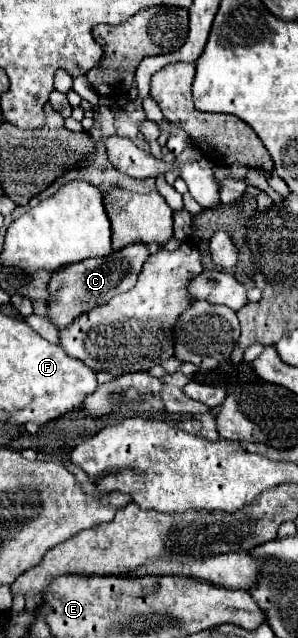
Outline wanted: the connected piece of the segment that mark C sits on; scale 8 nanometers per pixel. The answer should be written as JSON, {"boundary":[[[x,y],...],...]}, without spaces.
{"boundary":[[[134,243],[134,245],[126,245],[120,251],[110,253],[106,257],[84,259],[80,263],[72,263],[72,265],[62,267],[58,271],[58,277],[54,277],[54,305],[48,305],[52,323],[56,327],[58,325],[70,325],[70,321],[74,321],[74,317],[110,301],[118,293],[132,289],[140,269],[148,257],[150,257],[148,245],[146,243]]]}

